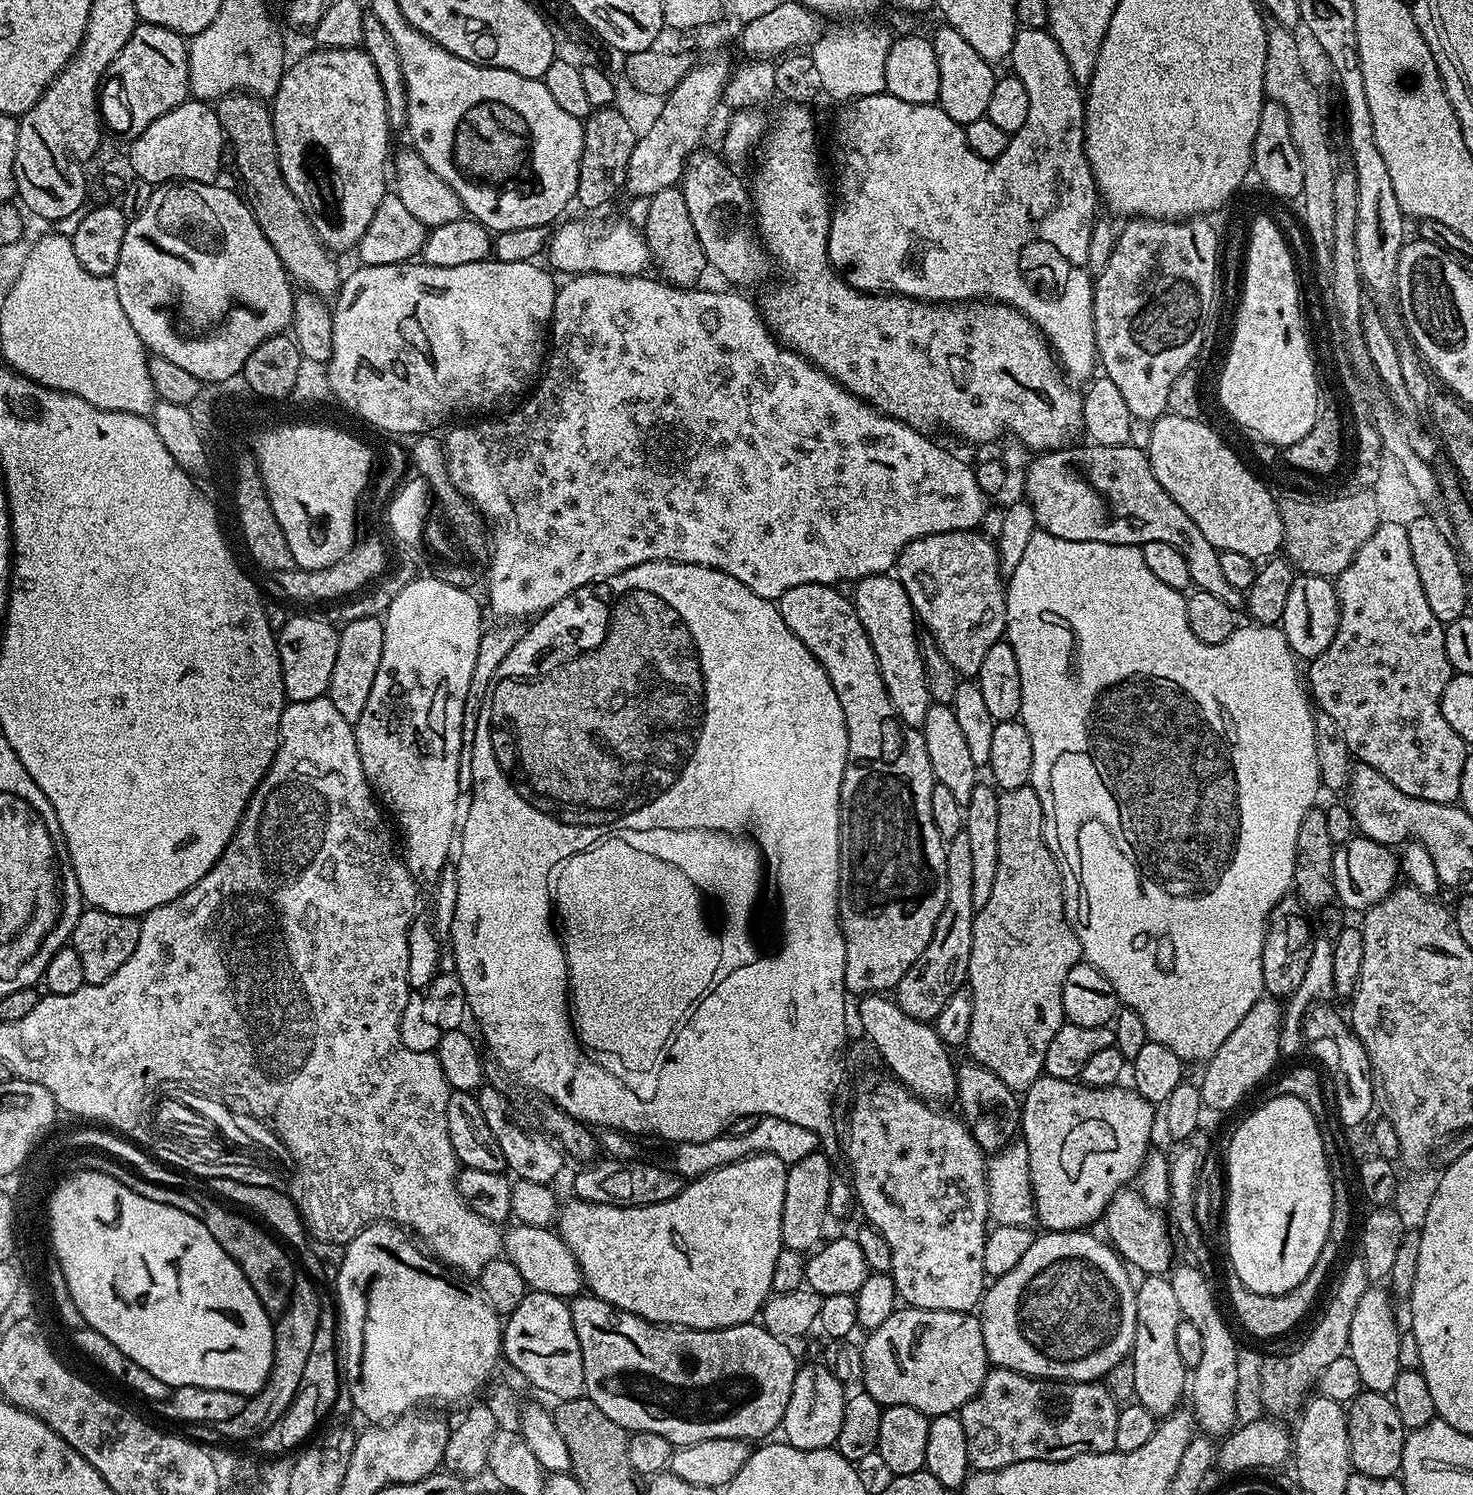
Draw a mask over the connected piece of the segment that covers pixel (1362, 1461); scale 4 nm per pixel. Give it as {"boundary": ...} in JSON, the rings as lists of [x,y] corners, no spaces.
{"boundary":[[[1364,1390],[1353,1397],[1346,1411],[1353,1469],[1359,1475],[1370,1478],[1396,1476],[1402,1462],[1406,1429],[1402,1418],[1398,1418],[1398,1410],[1392,1405],[1391,1399],[1385,1393]]]}

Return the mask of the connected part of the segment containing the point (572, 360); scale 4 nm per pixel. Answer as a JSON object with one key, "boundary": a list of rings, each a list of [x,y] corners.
{"boundary":[[[585,272],[585,273],[583,273],[583,274],[576,274],[576,275],[573,275],[573,276],[572,276],[572,277],[571,277],[571,278],[568,278],[568,279],[565,279],[565,280],[568,280],[568,281],[566,281],[566,282],[565,282],[565,284],[563,284],[563,283],[561,283],[561,284],[560,284],[560,285],[559,285],[559,288],[558,288],[558,291],[557,291],[557,293],[556,293],[556,301],[555,301],[555,302],[554,302],[554,310],[553,310],[553,311],[552,311],[552,322],[551,322],[551,325],[550,325],[550,347],[549,347],[549,348],[548,348],[548,349],[547,349],[547,352],[546,352],[546,363],[545,363],[545,364],[544,364],[544,365],[543,365],[543,368],[542,368],[542,375],[541,375],[541,376],[540,376],[540,377],[539,377],[539,380],[538,380],[538,383],[537,383],[537,384],[536,384],[536,385],[535,385],[535,387],[533,387],[533,388],[532,388],[532,389],[531,389],[531,392],[532,392],[532,391],[533,391],[533,392],[532,392],[532,397],[530,397],[530,396],[531,396],[531,392],[530,392],[530,395],[529,395],[529,396],[528,396],[528,397],[527,397],[527,399],[525,399],[525,400],[524,400],[524,401],[523,401],[523,403],[524,403],[524,402],[525,402],[525,404],[524,404],[524,405],[522,405],[522,406],[521,406],[521,408],[516,408],[516,407],[513,407],[513,408],[512,408],[512,409],[511,409],[511,410],[508,410],[508,411],[505,411],[505,412],[504,412],[504,413],[503,413],[503,415],[501,415],[501,416],[504,416],[504,415],[505,415],[505,416],[504,416],[504,417],[502,417],[502,418],[501,418],[501,420],[500,420],[500,421],[496,421],[496,420],[492,420],[492,419],[496,419],[496,418],[480,418],[480,419],[477,419],[477,420],[480,420],[480,421],[478,421],[478,422],[477,422],[477,424],[464,424],[464,423],[468,423],[468,422],[460,422],[460,423],[457,423],[457,424],[460,424],[460,425],[458,425],[458,426],[457,426],[457,428],[452,428],[452,427],[449,427],[449,428],[448,428],[448,429],[447,429],[447,431],[448,431],[448,430],[449,430],[449,432],[448,432],[448,437],[447,437],[447,436],[446,436],[446,435],[445,435],[445,436],[444,436],[444,437],[443,437],[443,440],[442,440],[442,443],[443,443],[443,445],[444,445],[444,457],[445,457],[445,458],[447,458],[447,459],[448,459],[448,473],[449,473],[449,474],[450,474],[450,478],[451,478],[451,479],[452,479],[452,481],[453,481],[453,482],[454,482],[454,486],[458,486],[458,490],[462,490],[462,491],[463,491],[463,492],[465,492],[465,493],[466,493],[466,494],[467,494],[467,495],[468,495],[468,497],[469,497],[469,498],[470,498],[470,499],[472,499],[472,502],[473,502],[473,504],[475,504],[475,505],[476,505],[476,509],[477,509],[477,510],[478,510],[478,511],[479,511],[479,512],[480,512],[480,514],[481,514],[481,516],[483,516],[483,517],[484,517],[484,522],[485,522],[485,525],[486,525],[486,527],[487,527],[487,529],[488,529],[488,535],[489,535],[489,537],[490,537],[490,559],[489,559],[489,560],[488,560],[488,561],[487,561],[487,563],[488,563],[488,562],[489,562],[489,564],[488,564],[488,604],[489,604],[489,606],[490,606],[490,607],[492,607],[492,612],[493,612],[493,614],[494,614],[494,615],[496,615],[496,616],[501,616],[501,618],[502,618],[502,619],[504,619],[504,620],[508,620],[508,621],[504,621],[504,622],[516,622],[516,619],[518,619],[518,618],[519,618],[519,616],[528,616],[528,617],[527,617],[527,618],[532,618],[532,617],[535,617],[535,616],[536,616],[536,615],[537,615],[537,614],[539,614],[539,613],[542,613],[542,612],[544,612],[544,611],[546,611],[546,609],[547,609],[547,608],[549,608],[549,607],[550,607],[550,606],[554,606],[554,605],[555,605],[555,604],[557,604],[557,603],[558,603],[558,602],[562,602],[562,598],[566,598],[566,597],[567,597],[567,596],[569,596],[569,595],[570,595],[570,594],[574,594],[574,590],[578,590],[578,589],[579,589],[579,588],[581,588],[581,587],[582,587],[582,586],[586,586],[586,585],[587,585],[587,584],[592,584],[592,583],[594,583],[594,581],[595,581],[595,580],[602,580],[602,579],[604,579],[604,577],[605,577],[605,576],[613,576],[613,575],[614,575],[614,574],[618,574],[618,573],[619,573],[619,572],[621,572],[621,571],[622,571],[622,570],[626,570],[626,569],[627,569],[627,568],[633,568],[633,567],[634,567],[634,566],[638,566],[638,565],[639,565],[639,564],[641,564],[641,563],[642,563],[642,562],[654,562],[654,561],[655,561],[655,560],[669,560],[669,561],[670,561],[670,562],[678,562],[678,563],[679,563],[679,564],[701,564],[701,565],[702,565],[702,566],[706,566],[706,567],[707,567],[707,568],[717,568],[717,569],[718,569],[718,570],[722,570],[722,571],[723,571],[723,572],[725,572],[725,573],[726,573],[726,574],[730,574],[730,575],[731,575],[731,576],[733,576],[733,577],[734,577],[734,578],[738,578],[738,582],[742,582],[742,583],[743,583],[743,584],[745,584],[745,585],[746,585],[746,586],[750,586],[750,590],[754,590],[754,594],[758,594],[758,595],[759,595],[759,596],[761,596],[761,597],[762,597],[762,598],[766,598],[766,599],[767,599],[767,600],[770,600],[770,601],[773,601],[773,602],[776,602],[776,601],[779,601],[779,599],[780,599],[780,596],[781,596],[781,595],[782,595],[782,594],[786,594],[786,590],[790,590],[790,586],[802,586],[802,585],[803,585],[803,584],[831,584],[831,585],[835,585],[835,584],[836,584],[836,583],[837,583],[837,581],[840,581],[840,580],[846,580],[846,579],[852,579],[852,580],[856,580],[856,581],[857,581],[857,580],[861,580],[861,579],[862,579],[862,578],[866,578],[866,577],[867,577],[867,576],[883,576],[883,575],[885,575],[885,574],[888,574],[888,573],[891,573],[891,572],[892,572],[892,571],[893,571],[893,569],[895,569],[895,566],[896,566],[896,561],[897,561],[897,560],[899,560],[899,558],[900,558],[900,551],[902,551],[902,550],[903,550],[903,549],[904,549],[904,548],[905,548],[905,547],[906,547],[906,546],[907,546],[907,544],[909,544],[909,543],[910,543],[910,542],[914,542],[914,541],[915,541],[915,540],[917,540],[917,539],[918,539],[918,538],[922,538],[922,537],[923,537],[923,536],[929,536],[929,535],[930,535],[930,534],[942,534],[942,533],[943,533],[943,532],[967,532],[967,531],[969,531],[969,530],[972,530],[972,529],[975,529],[975,528],[976,528],[976,527],[977,527],[977,525],[979,525],[979,523],[980,523],[980,519],[981,519],[981,518],[982,518],[982,514],[983,514],[983,513],[984,513],[984,511],[986,511],[986,509],[988,509],[988,507],[989,507],[989,506],[990,506],[990,500],[989,500],[989,497],[987,497],[987,496],[985,496],[985,495],[984,495],[984,491],[983,491],[983,490],[982,490],[982,489],[981,489],[981,488],[980,488],[980,487],[979,487],[979,486],[978,486],[978,478],[977,478],[977,477],[976,477],[976,473],[975,473],[975,471],[974,471],[974,468],[973,468],[973,465],[972,465],[972,464],[971,464],[971,463],[970,463],[970,464],[969,464],[969,465],[968,465],[968,464],[967,464],[967,462],[966,462],[966,461],[964,461],[964,460],[959,460],[959,458],[958,458],[958,457],[956,457],[956,456],[951,456],[951,454],[950,454],[950,453],[948,453],[948,452],[947,452],[947,450],[946,450],[946,449],[944,449],[944,448],[943,448],[943,446],[942,446],[942,445],[940,445],[940,444],[935,444],[935,442],[934,442],[934,441],[932,441],[932,440],[931,440],[931,439],[932,439],[932,438],[933,438],[933,437],[932,437],[932,436],[931,436],[931,435],[928,435],[928,434],[925,434],[925,433],[923,433],[923,432],[921,432],[921,431],[920,431],[920,429],[918,429],[918,428],[912,428],[912,427],[910,427],[910,426],[909,426],[909,425],[908,425],[908,424],[904,424],[904,423],[902,423],[902,422],[901,422],[901,421],[900,421],[900,420],[896,420],[896,419],[894,419],[894,418],[893,418],[893,417],[892,417],[892,416],[888,416],[888,415],[886,415],[886,414],[885,414],[885,412],[879,412],[879,411],[878,411],[878,409],[876,409],[876,408],[873,408],[873,407],[872,407],[872,405],[871,405],[871,404],[865,404],[865,403],[864,403],[864,401],[863,401],[863,400],[861,400],[861,399],[860,399],[860,397],[859,397],[859,396],[855,396],[855,395],[854,395],[854,394],[853,394],[853,393],[852,393],[852,392],[848,392],[848,391],[846,391],[846,389],[845,389],[845,388],[843,388],[843,387],[842,387],[842,386],[841,386],[841,385],[840,385],[840,383],[838,383],[838,381],[837,381],[837,380],[835,380],[835,379],[834,379],[834,378],[830,378],[830,377],[829,377],[829,376],[827,376],[827,374],[825,374],[825,372],[823,372],[823,370],[821,370],[821,368],[818,368],[818,367],[816,367],[816,365],[814,365],[814,364],[811,364],[811,363],[810,363],[810,361],[809,361],[809,360],[808,360],[808,359],[807,359],[807,358],[806,358],[806,357],[805,357],[805,356],[800,356],[800,355],[799,355],[799,354],[798,354],[798,353],[797,353],[797,352],[793,352],[793,351],[792,351],[792,349],[791,349],[791,348],[786,348],[786,347],[783,347],[783,346],[782,346],[782,345],[781,345],[781,343],[780,343],[780,341],[779,341],[779,340],[777,340],[777,339],[776,339],[776,337],[775,337],[775,336],[773,336],[773,335],[772,335],[772,329],[771,329],[771,328],[769,328],[769,327],[768,327],[768,325],[767,325],[767,324],[765,324],[765,323],[764,323],[764,317],[763,317],[763,315],[762,315],[762,313],[761,313],[761,311],[760,311],[760,309],[759,309],[759,307],[757,307],[757,305],[756,305],[756,304],[755,304],[755,303],[753,303],[753,304],[751,304],[751,302],[750,302],[750,301],[748,301],[748,300],[747,300],[747,298],[746,298],[746,297],[744,297],[744,296],[739,296],[739,294],[738,294],[738,293],[736,293],[736,292],[739,292],[739,291],[736,291],[736,290],[728,290],[728,291],[732,291],[732,292],[700,292],[700,291],[701,291],[701,290],[693,290],[693,289],[690,289],[690,288],[677,288],[677,287],[676,287],[676,285],[675,285],[675,284],[670,284],[670,283],[667,283],[667,282],[665,282],[665,281],[663,281],[663,280],[661,280],[661,279],[659,279],[659,278],[653,278],[653,280],[651,280],[651,278],[650,278],[650,277],[651,277],[651,275],[648,275],[648,274],[641,274],[641,275],[638,275],[638,276],[615,276],[615,275],[614,275],[614,274],[598,274],[598,273],[597,273],[597,272]]]}

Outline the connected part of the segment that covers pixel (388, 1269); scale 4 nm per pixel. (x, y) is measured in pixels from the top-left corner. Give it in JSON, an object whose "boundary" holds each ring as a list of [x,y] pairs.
{"boundary":[[[396,1250],[392,1254],[393,1260],[376,1260],[376,1268],[372,1268],[372,1272],[380,1272],[380,1280],[375,1278],[376,1288],[372,1288],[368,1352],[364,1352],[364,1380],[372,1384],[372,1422],[380,1422],[380,1412],[403,1416],[417,1406],[424,1406],[427,1400],[467,1405],[471,1396],[478,1395],[487,1386],[492,1371],[502,1364],[501,1313],[494,1311],[479,1291],[467,1292],[454,1281],[427,1272],[423,1258],[411,1256],[411,1251]]]}

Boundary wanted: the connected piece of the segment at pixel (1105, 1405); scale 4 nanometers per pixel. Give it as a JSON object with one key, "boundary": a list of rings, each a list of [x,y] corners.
{"boundary":[[[993,1367],[988,1376],[982,1382],[980,1392],[970,1402],[963,1404],[959,1410],[959,1418],[962,1422],[962,1430],[966,1434],[966,1450],[968,1451],[968,1463],[977,1472],[993,1472],[1002,1470],[1006,1466],[1014,1466],[1018,1462],[1030,1462],[1031,1460],[1069,1460],[1078,1454],[1102,1454],[1103,1452],[1115,1452],[1116,1436],[1118,1427],[1118,1414],[1120,1408],[1116,1400],[1104,1389],[1105,1385],[1100,1382],[1090,1384],[1069,1384],[1062,1380],[1039,1380],[1026,1374],[1018,1374],[1009,1368]]]}

